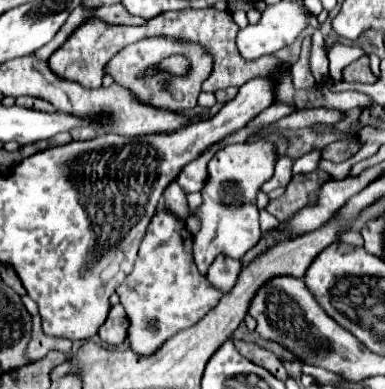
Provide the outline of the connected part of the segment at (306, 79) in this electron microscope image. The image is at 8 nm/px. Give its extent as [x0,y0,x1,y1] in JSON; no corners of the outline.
[292,38,314,90]

